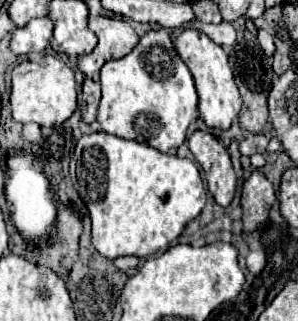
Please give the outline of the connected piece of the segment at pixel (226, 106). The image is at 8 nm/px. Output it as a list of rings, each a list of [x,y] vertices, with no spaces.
[[[186,29],[176,41],[174,47],[178,51],[178,55],[182,57],[182,61],[186,63],[186,67],[190,69],[194,83],[196,83],[196,91],[198,91],[198,113],[200,119],[210,127],[210,129],[220,129],[220,131],[228,131],[234,117],[238,117],[240,107],[242,107],[242,99],[238,93],[238,87],[234,83],[234,75],[232,69],[228,65],[228,55],[224,53],[224,49],[220,45],[216,45],[212,39],[208,39],[204,33],[198,33],[194,29]]]

